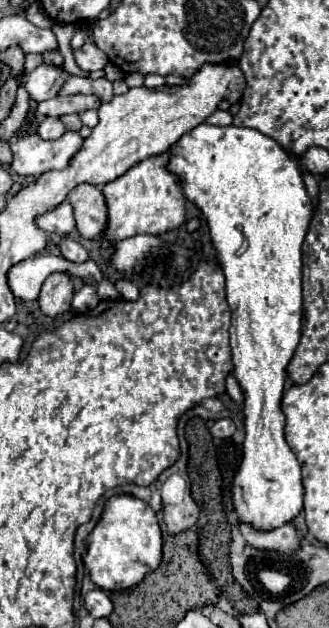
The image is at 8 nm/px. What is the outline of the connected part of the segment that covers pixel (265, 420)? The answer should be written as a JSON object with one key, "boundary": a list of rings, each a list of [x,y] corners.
{"boundary":[[[210,123],[196,125],[190,133],[170,147],[166,169],[180,179],[182,191],[210,223],[238,225],[248,241],[242,259],[220,261],[226,275],[226,299],[232,311],[230,347],[234,361],[234,377],[244,389],[246,441],[240,469],[234,477],[232,501],[238,523],[252,525],[256,531],[272,531],[290,523],[302,511],[304,487],[296,455],[284,439],[284,413],[280,399],[286,381],[286,367],[300,341],[302,327],[302,243],[312,219],[312,201],[306,193],[298,161],[290,157],[272,137],[248,127],[216,127]]]}

